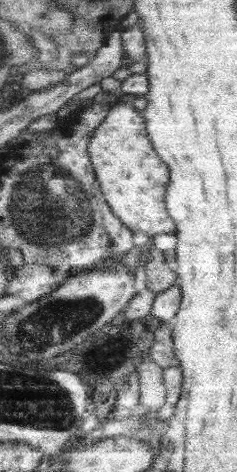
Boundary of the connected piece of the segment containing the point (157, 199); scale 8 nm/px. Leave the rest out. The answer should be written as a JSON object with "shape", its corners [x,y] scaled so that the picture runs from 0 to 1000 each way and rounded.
{"shape":[[[515,216],[473,220],[443,258],[384,299],[380,324],[468,441],[536,479],[637,504],[751,492],[751,475],[705,432],[705,398],[726,364],[667,318],[654,318],[608,237],[578,233],[565,222]]]}

